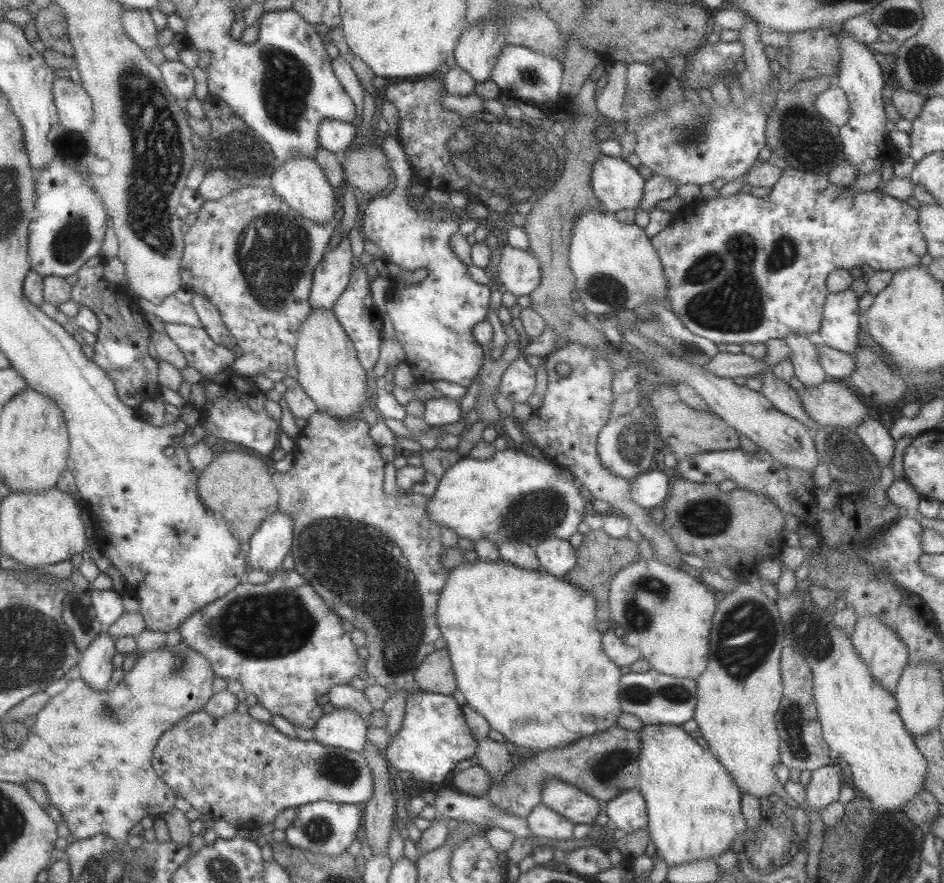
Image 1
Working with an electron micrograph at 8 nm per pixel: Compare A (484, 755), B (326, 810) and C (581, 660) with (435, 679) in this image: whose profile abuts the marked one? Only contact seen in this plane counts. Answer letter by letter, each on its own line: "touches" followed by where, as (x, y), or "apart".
A: apart
B: apart
C: touches (451, 666)

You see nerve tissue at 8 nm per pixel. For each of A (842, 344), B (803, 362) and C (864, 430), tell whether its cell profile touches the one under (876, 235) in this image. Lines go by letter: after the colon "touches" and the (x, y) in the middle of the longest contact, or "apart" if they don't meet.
A: touches (822, 314)
B: touches (798, 334)
C: apart

